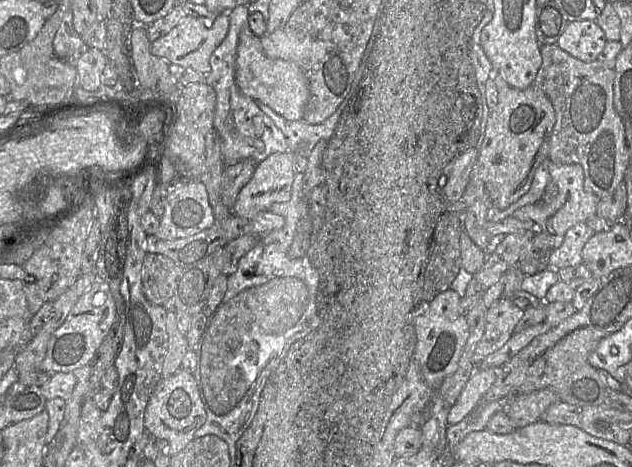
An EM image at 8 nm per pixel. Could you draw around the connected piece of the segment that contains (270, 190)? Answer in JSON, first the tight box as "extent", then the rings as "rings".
{"extent":[232,153,295,219],"rings":[[[274,153],[257,164],[251,180],[244,186],[232,208],[232,214],[253,219],[269,211],[274,203],[288,202],[295,178],[294,153]]]}

